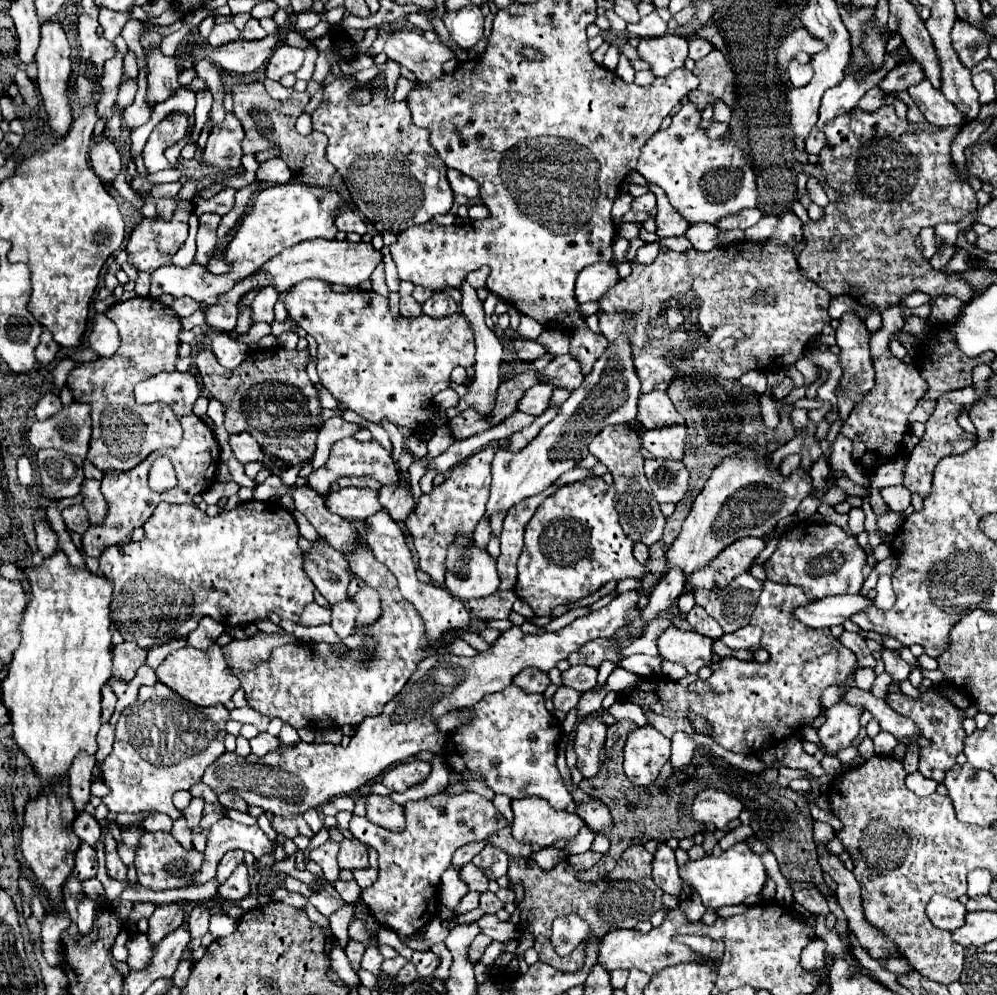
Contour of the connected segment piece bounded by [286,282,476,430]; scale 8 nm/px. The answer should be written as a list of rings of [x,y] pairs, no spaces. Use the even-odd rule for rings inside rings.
[[[298,282],[290,294],[286,296],[286,310],[288,314],[300,324],[300,328],[304,328],[310,336],[316,338],[318,342],[318,374],[322,380],[322,386],[328,388],[332,392],[332,396],[348,406],[350,410],[354,410],[358,416],[362,416],[364,420],[370,420],[374,424],[380,424],[380,420],[386,416],[392,424],[400,424],[406,426],[410,430],[424,430],[426,428],[426,416],[432,416],[432,406],[428,402],[424,402],[424,396],[434,396],[438,394],[442,388],[448,386],[450,382],[450,372],[456,366],[472,366],[474,364],[474,334],[470,328],[470,322],[462,316],[462,314],[452,314],[446,318],[430,318],[430,316],[418,316],[418,318],[402,318],[402,320],[394,320],[388,312],[388,298],[376,294],[376,292],[348,292],[348,294],[338,294],[332,290],[332,286],[328,282]]]

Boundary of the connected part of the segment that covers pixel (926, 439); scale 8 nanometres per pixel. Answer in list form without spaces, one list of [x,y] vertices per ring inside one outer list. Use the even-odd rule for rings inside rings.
[[[968,386],[968,388],[962,388],[962,390],[956,390],[956,392],[948,392],[944,396],[940,396],[940,402],[936,404],[936,410],[934,414],[930,416],[930,420],[926,422],[926,432],[924,436],[920,438],[920,444],[914,448],[914,452],[910,454],[910,460],[904,468],[904,486],[910,488],[910,492],[918,492],[922,494],[924,498],[928,496],[930,488],[932,488],[932,474],[934,474],[934,466],[938,464],[938,460],[942,460],[944,456],[948,454],[962,454],[966,450],[970,450],[972,446],[976,446],[976,436],[974,434],[968,434],[964,432],[956,418],[958,414],[964,410],[964,408],[970,408],[974,402],[978,402],[980,398],[976,396],[974,388]]]

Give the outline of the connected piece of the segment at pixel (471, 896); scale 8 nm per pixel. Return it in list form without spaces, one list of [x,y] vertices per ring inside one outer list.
[[[468,892],[468,894],[464,896],[464,900],[460,902],[460,906],[458,906],[454,912],[456,912],[456,914],[466,914],[466,912],[478,908],[478,898],[480,898],[480,892]]]

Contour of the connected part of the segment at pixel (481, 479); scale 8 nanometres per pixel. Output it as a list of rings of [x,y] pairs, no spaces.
[[[484,448],[470,458],[466,458],[462,464],[458,464],[448,480],[440,486],[434,486],[432,492],[422,494],[418,498],[418,504],[414,512],[404,520],[406,528],[410,530],[414,538],[414,546],[418,550],[418,568],[430,574],[432,582],[438,586],[444,586],[444,560],[446,560],[446,546],[460,534],[460,536],[472,536],[478,520],[484,516],[484,506],[488,502],[491,484],[492,458],[496,454],[496,448]]]

